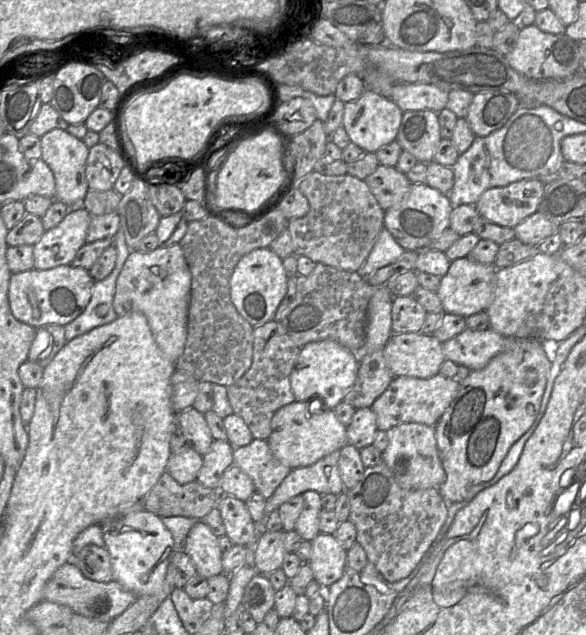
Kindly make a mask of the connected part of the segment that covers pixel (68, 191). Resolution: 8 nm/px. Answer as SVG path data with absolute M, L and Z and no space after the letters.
M59 128L47 132L40 140L41 159L49 166L55 178L56 192L54 200L60 200L69 207L76 207L89 190L85 175L89 148L82 139L78 139L66 130Z

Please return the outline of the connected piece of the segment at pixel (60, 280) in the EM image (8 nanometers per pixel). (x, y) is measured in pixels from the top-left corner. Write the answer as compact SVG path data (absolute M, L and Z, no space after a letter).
M71 265L12 273L8 287L9 307L18 321L35 329L44 325L64 326L84 311L93 283L89 270Z

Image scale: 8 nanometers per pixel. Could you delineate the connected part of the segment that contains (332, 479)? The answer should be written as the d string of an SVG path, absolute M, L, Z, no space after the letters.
M337 450L312 465L292 469L272 496L266 499L265 519L281 504L304 492L316 491L319 494L340 495L347 490L340 477L339 458L340 450Z

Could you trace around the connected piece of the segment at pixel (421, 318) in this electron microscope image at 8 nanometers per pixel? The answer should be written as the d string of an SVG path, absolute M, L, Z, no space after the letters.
M396 296L392 303L392 333L421 333L428 312L411 296Z

